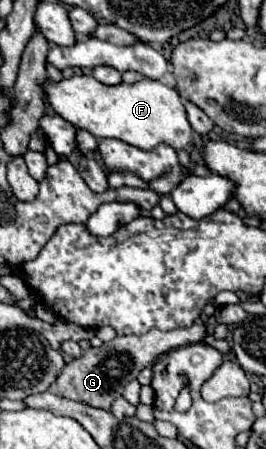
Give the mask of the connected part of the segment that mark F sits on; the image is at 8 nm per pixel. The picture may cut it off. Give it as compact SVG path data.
M74 75L60 83L44 83L44 93L60 117L74 127L88 129L98 139L120 139L144 151L152 151L162 143L176 151L190 151L194 145L194 131L186 119L186 109L178 91L160 81L142 79L132 85L120 83L110 87L88 75Z

